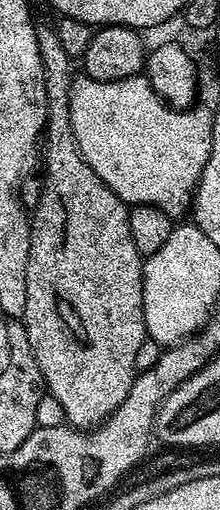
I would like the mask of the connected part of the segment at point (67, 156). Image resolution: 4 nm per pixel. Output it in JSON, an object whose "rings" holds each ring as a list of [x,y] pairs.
{"rings":[[[36,25],[35,35],[37,36],[37,48],[41,52],[41,64],[43,65],[45,96],[47,97],[47,125],[45,127],[45,137],[41,142],[41,150],[43,146],[43,166],[41,166],[43,190],[40,193],[39,203],[33,208],[33,213],[30,215],[31,243],[29,244],[29,264],[25,268],[25,308],[21,315],[21,321],[23,327],[27,329],[31,351],[37,360],[37,368],[39,369],[39,375],[43,377],[46,393],[53,395],[57,400],[57,404],[61,404],[63,417],[70,425],[76,428],[94,428],[100,426],[119,407],[125,400],[125,396],[129,396],[129,388],[135,383],[137,351],[141,349],[141,344],[148,337],[142,304],[143,263],[145,258],[144,255],[137,252],[137,244],[133,244],[133,232],[129,232],[131,212],[127,203],[121,201],[103,183],[101,176],[97,176],[97,172],[93,172],[93,168],[89,168],[89,164],[79,154],[77,140],[73,136],[73,124],[69,116],[73,59],[65,52],[54,25]]]}

